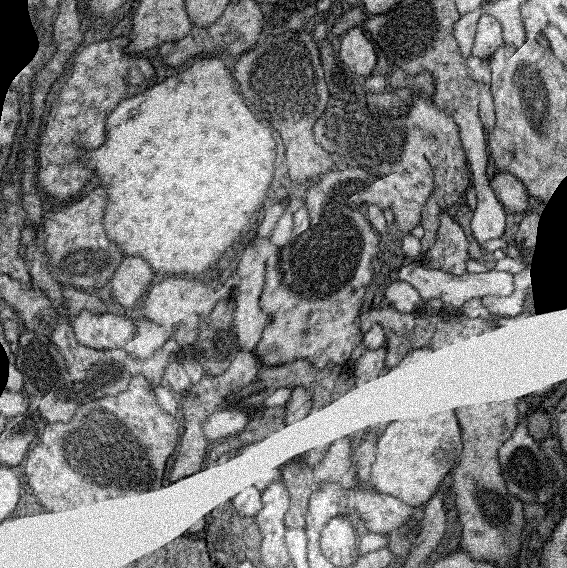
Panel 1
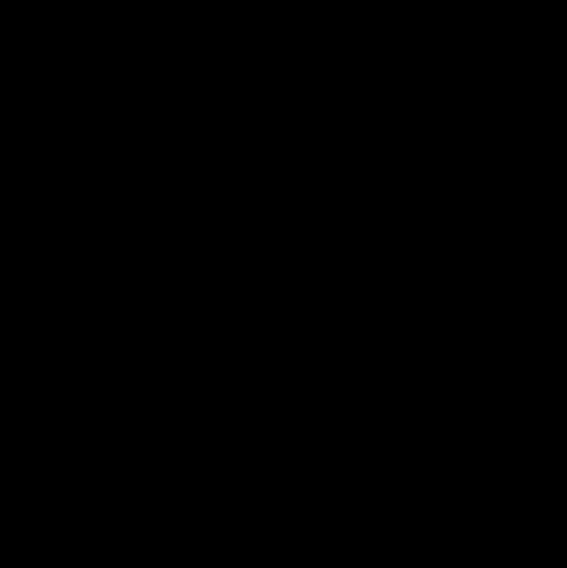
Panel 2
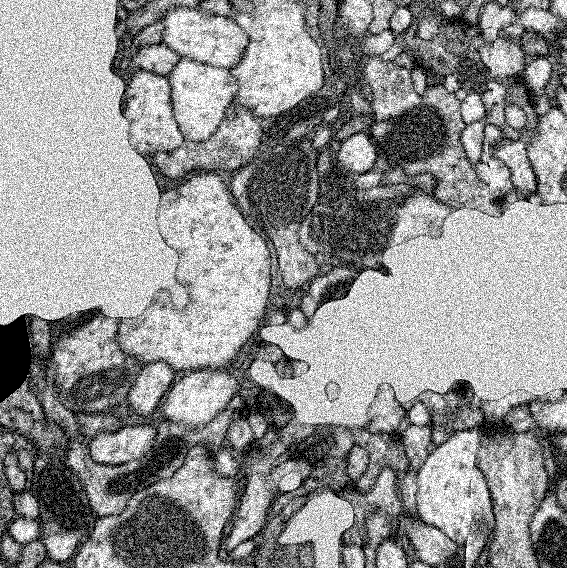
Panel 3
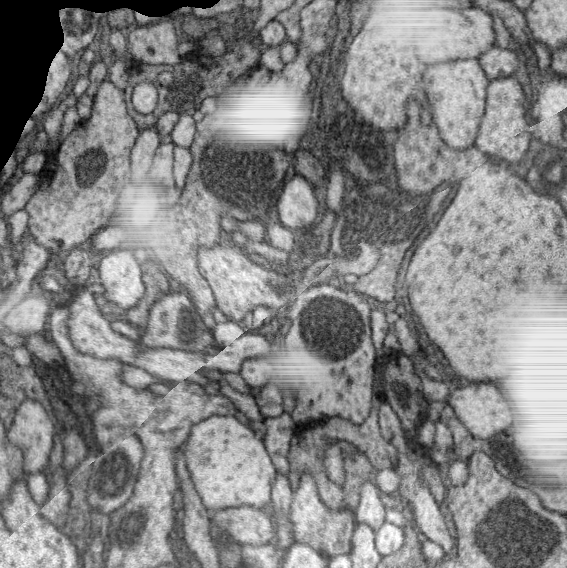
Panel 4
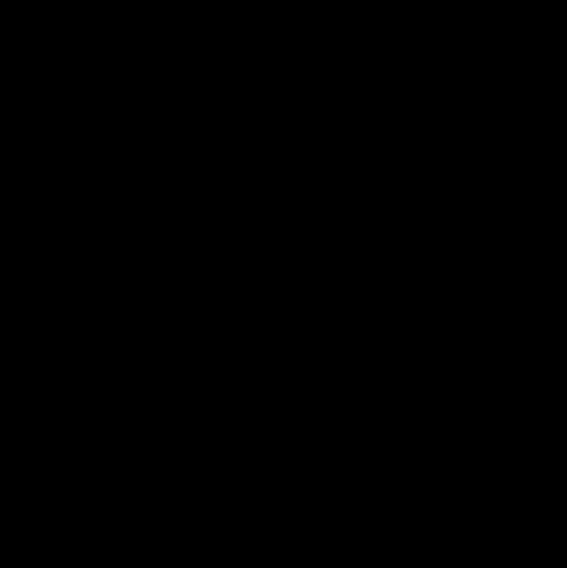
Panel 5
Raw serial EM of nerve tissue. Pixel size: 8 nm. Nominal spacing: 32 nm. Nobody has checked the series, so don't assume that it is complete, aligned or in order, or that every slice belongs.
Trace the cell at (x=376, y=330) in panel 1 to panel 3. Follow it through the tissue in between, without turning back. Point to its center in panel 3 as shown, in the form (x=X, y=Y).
(x=418, y=416)

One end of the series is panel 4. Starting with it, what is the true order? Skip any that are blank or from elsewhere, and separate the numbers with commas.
4, 3, 1

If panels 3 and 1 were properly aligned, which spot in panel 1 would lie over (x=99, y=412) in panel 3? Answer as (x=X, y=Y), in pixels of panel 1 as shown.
(x=84, y=290)

